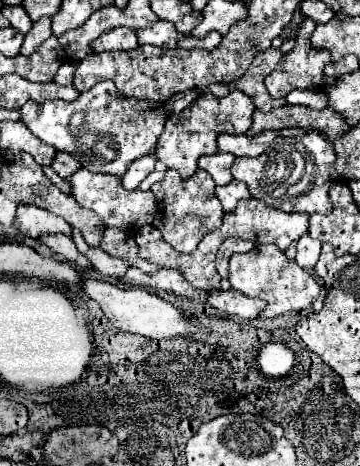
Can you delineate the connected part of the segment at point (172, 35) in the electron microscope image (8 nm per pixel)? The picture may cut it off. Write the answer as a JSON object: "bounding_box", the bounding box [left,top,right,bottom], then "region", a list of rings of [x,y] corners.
{"bounding_box":[138,21,184,49],"region":[[[156,21],[150,27],[144,27],[138,31],[140,45],[154,45],[162,49],[174,49],[182,37],[184,35],[178,33],[174,23],[170,21]]]}

